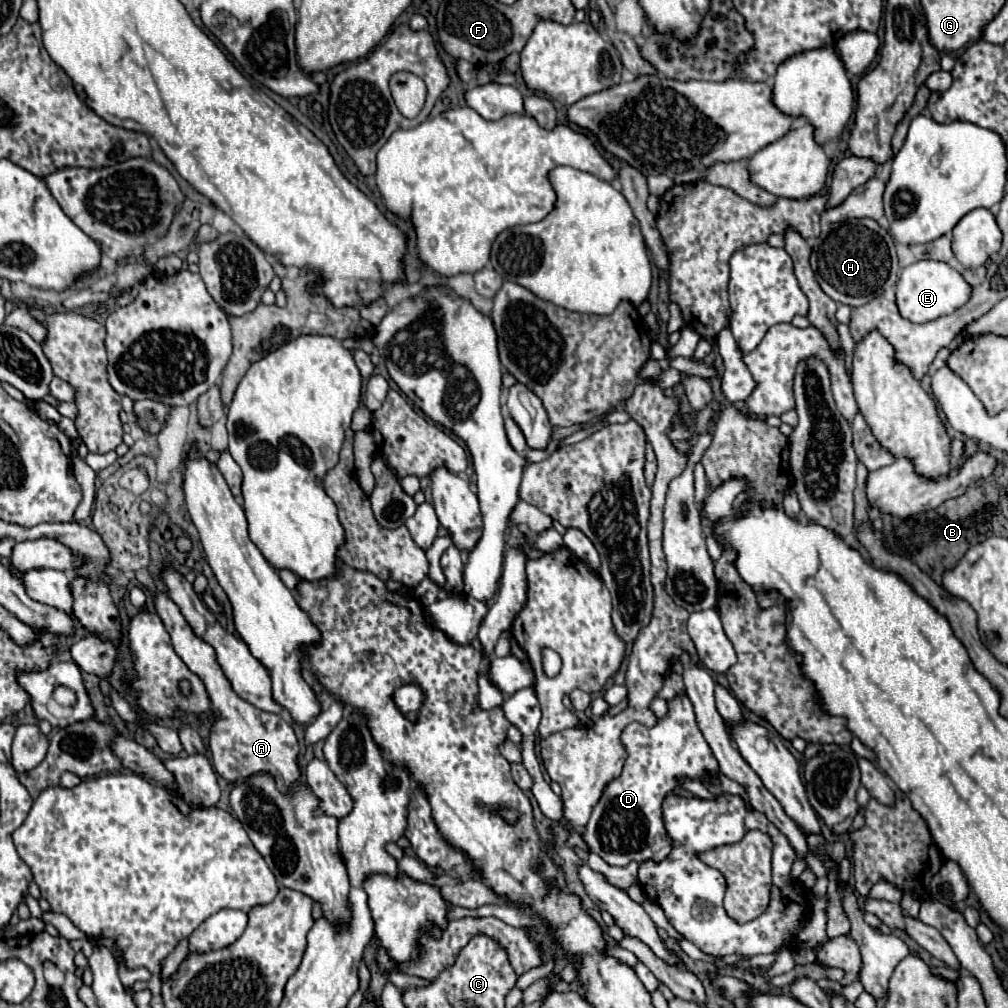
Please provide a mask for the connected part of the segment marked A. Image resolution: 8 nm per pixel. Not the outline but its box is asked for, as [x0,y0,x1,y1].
[155,593,301,791]

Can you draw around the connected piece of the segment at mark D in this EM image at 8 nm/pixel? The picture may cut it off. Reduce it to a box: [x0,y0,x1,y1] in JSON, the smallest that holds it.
[581,695,719,867]

